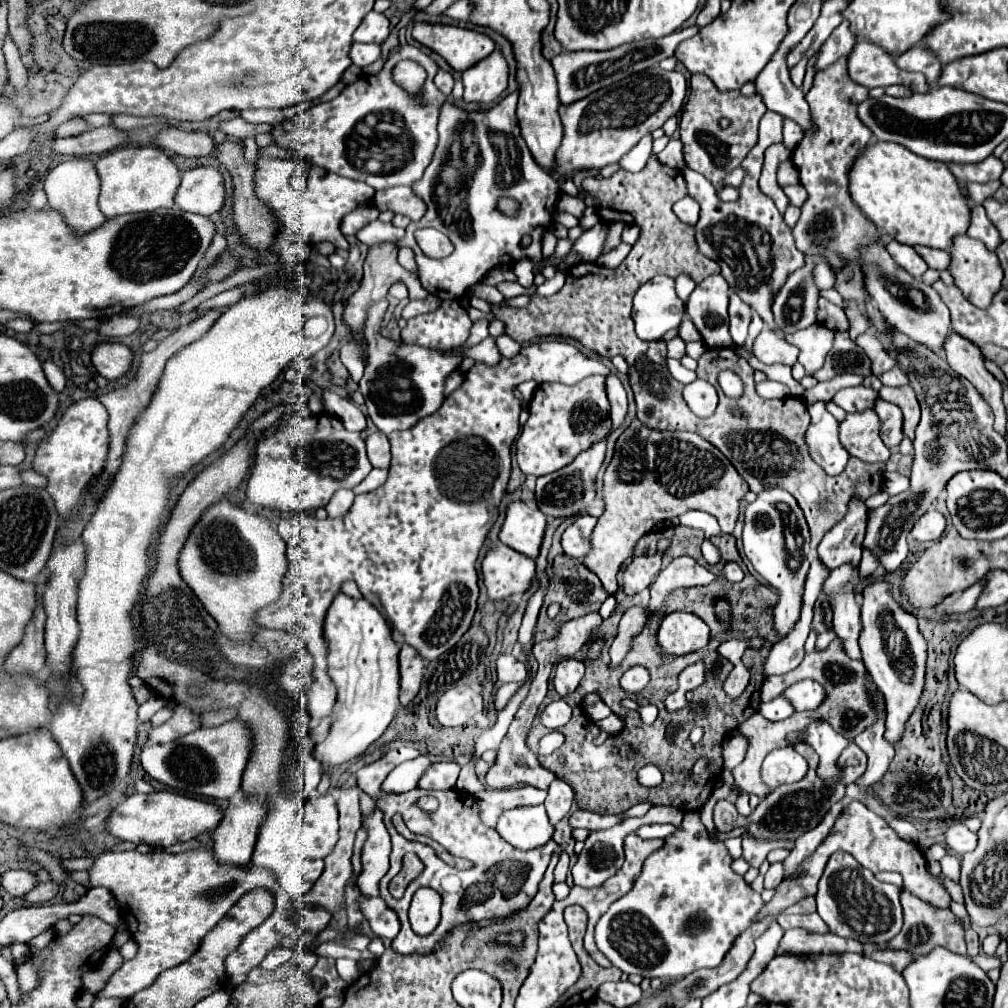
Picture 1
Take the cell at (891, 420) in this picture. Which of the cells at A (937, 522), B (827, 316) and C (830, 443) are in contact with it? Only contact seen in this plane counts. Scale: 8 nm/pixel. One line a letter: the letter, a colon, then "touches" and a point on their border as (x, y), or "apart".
A: apart
B: apart
C: apart

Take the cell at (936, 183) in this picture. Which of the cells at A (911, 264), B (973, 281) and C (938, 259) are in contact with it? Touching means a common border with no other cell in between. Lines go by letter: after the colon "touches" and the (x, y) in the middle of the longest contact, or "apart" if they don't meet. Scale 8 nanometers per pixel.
A: touches (900, 242)
B: touches (953, 239)
C: touches (930, 247)

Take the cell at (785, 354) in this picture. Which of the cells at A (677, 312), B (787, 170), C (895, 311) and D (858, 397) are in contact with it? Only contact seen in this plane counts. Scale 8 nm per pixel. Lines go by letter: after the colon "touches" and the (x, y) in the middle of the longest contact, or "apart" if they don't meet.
A: apart
B: apart
C: apart
D: apart

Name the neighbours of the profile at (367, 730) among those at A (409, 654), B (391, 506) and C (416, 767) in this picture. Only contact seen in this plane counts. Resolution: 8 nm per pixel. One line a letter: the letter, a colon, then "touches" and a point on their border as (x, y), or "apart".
A: touches (399, 676)
B: touches (325, 642)
C: apart

